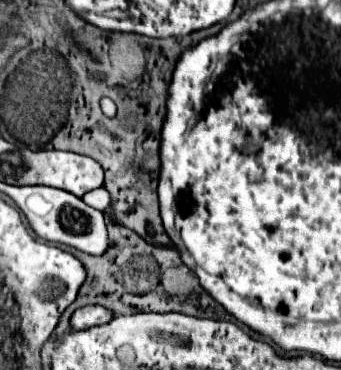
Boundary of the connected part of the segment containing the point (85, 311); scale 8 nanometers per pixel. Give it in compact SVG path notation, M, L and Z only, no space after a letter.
M86 305L72 315L72 327L74 329L88 329L88 327L96 327L96 325L106 325L112 321L112 317L114 317L114 313L106 307Z

